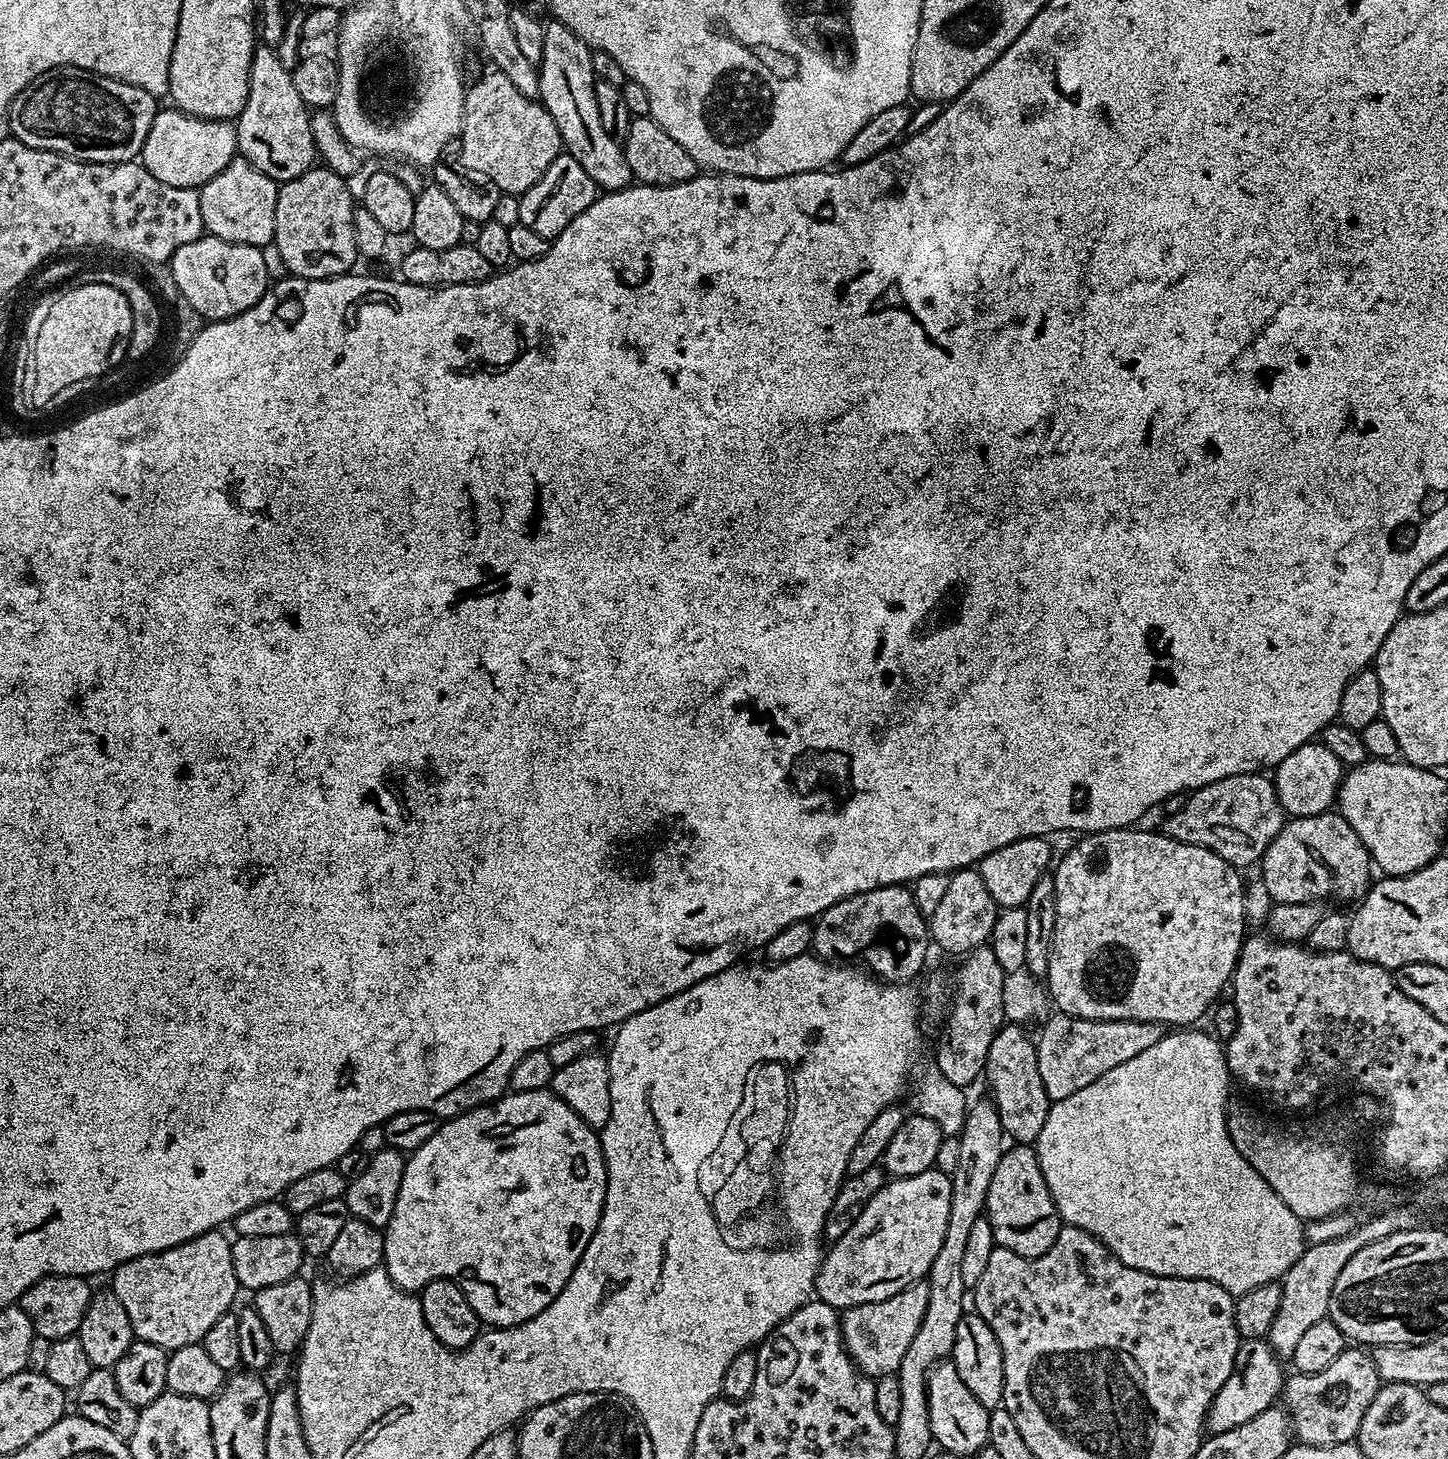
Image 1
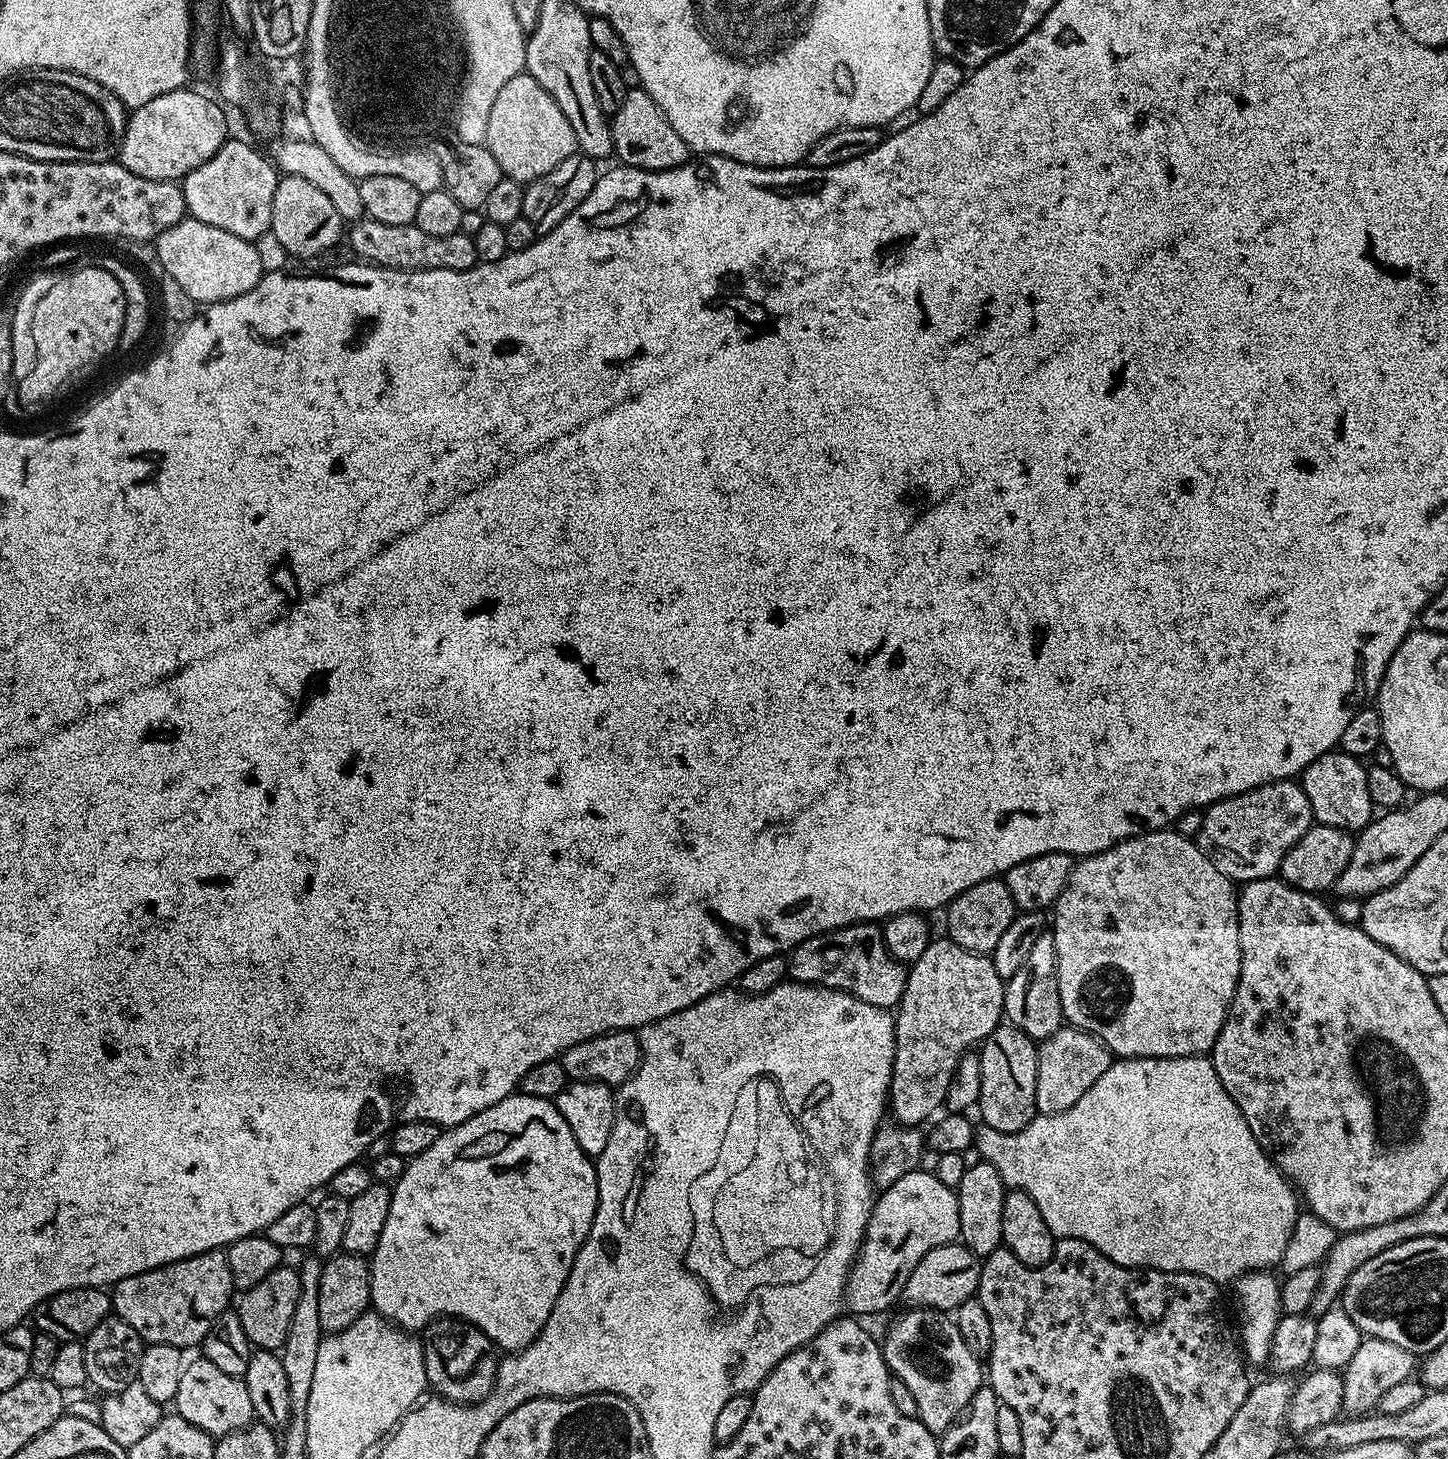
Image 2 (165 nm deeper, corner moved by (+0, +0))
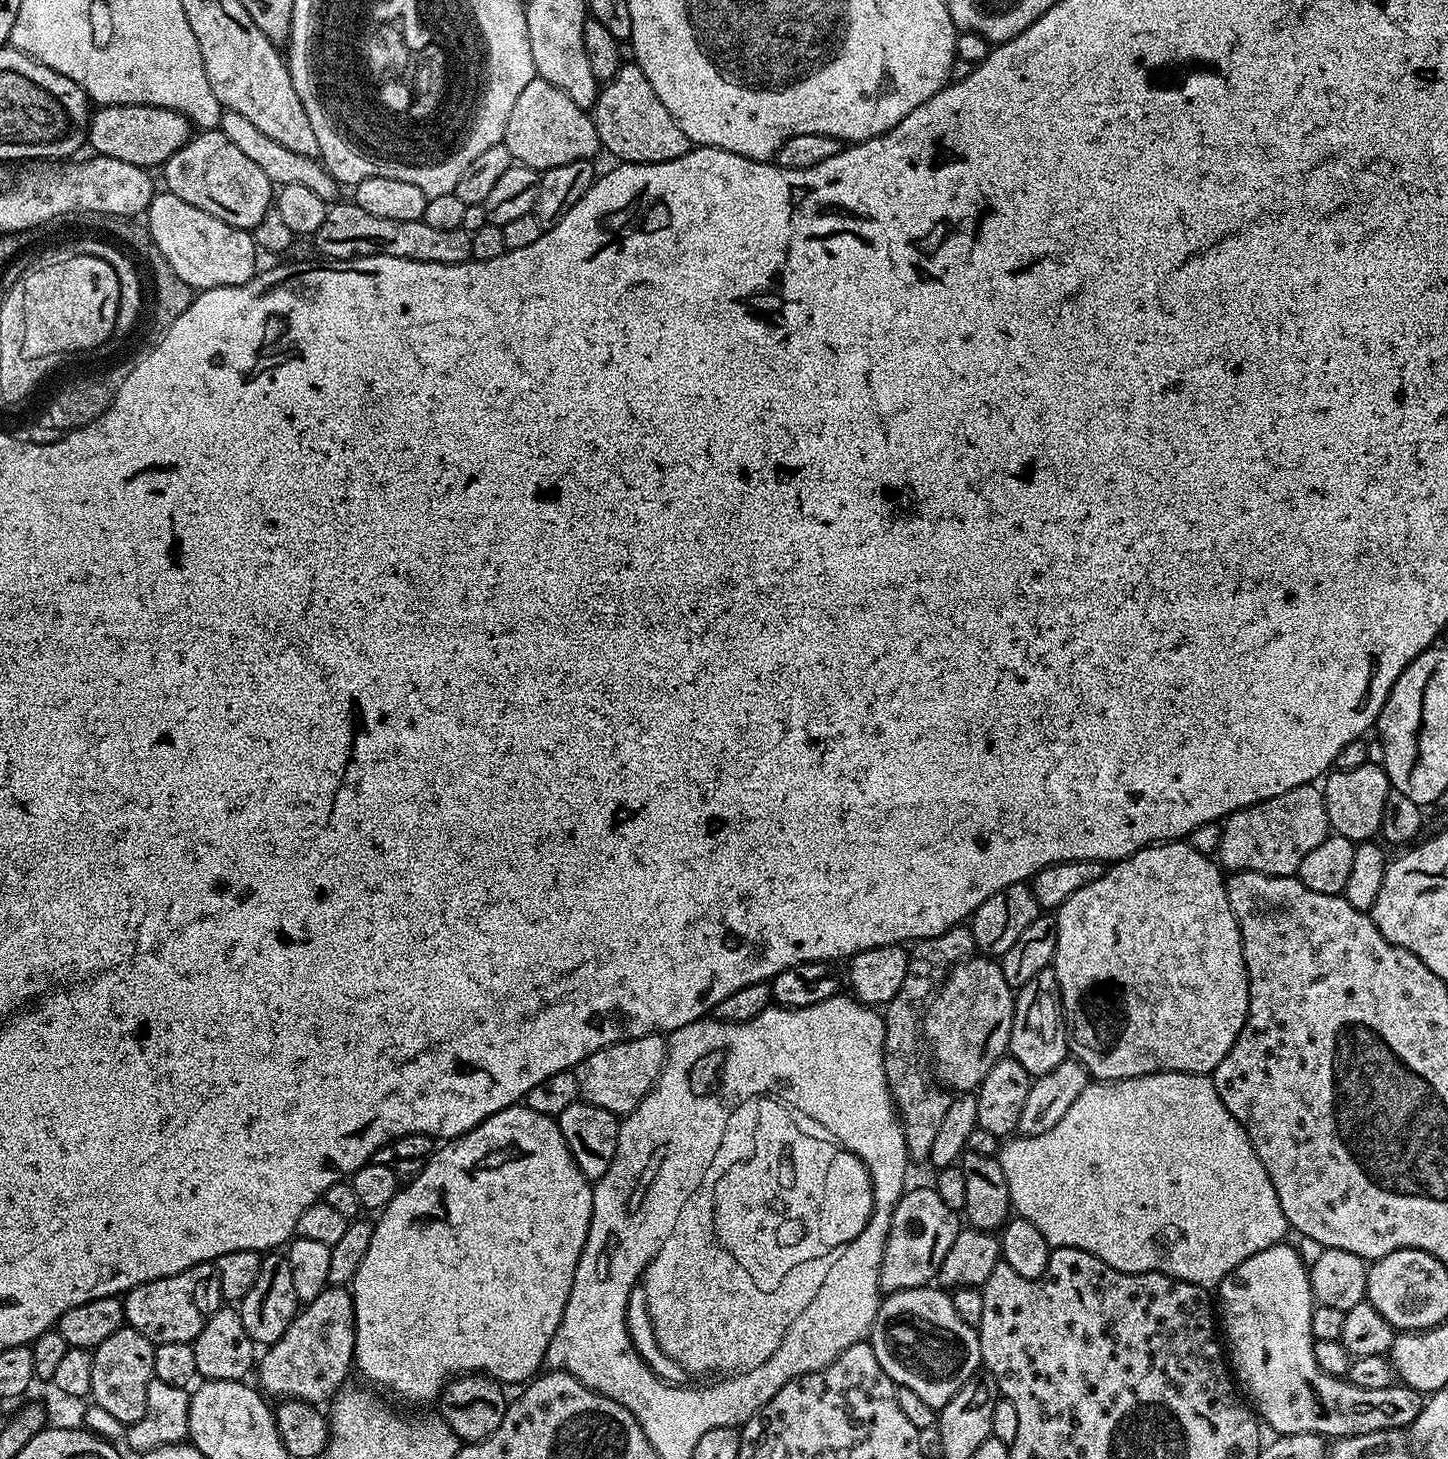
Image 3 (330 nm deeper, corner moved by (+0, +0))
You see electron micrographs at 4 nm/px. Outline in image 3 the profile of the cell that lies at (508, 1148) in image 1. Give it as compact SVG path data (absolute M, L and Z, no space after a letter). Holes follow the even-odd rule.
M523 1103L513 1104L512 1107L486 1118L464 1136L441 1143L428 1157L422 1174L418 1174L414 1182L403 1185L379 1213L380 1221L375 1221L370 1250L366 1250L366 1258L362 1258L362 1266L358 1266L358 1274L354 1274L352 1279L350 1291L356 1323L355 1371L360 1371L370 1383L377 1384L378 1387L393 1392L398 1399L409 1400L412 1404L435 1401L443 1392L444 1385L461 1374L491 1376L504 1386L523 1385L531 1381L541 1371L550 1338L554 1338L554 1330L558 1330L562 1322L562 1314L574 1286L578 1258L586 1246L590 1230L592 1189L593 1185L582 1174L570 1154L560 1133L559 1123L553 1117L530 1110Z

